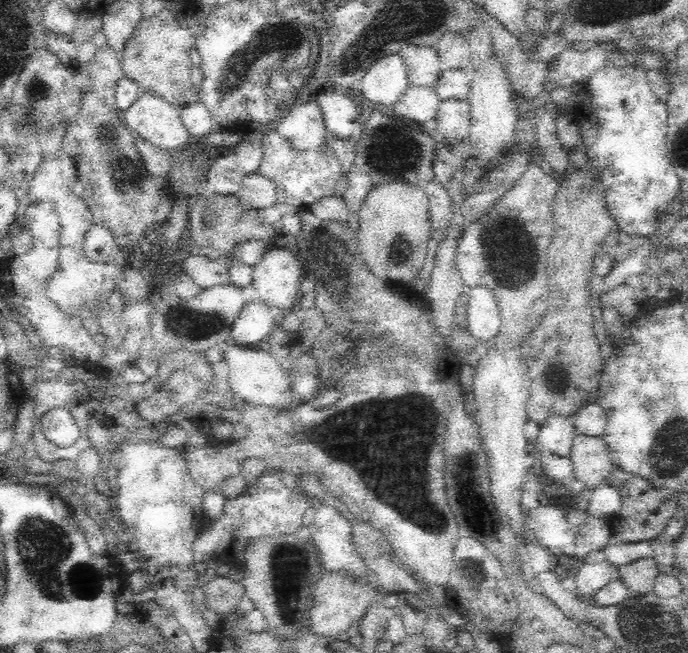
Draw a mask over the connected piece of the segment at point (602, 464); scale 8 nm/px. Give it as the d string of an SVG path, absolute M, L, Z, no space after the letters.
M576 436L572 444L572 466L574 476L586 486L596 488L604 482L604 478L612 470L612 462L608 458L608 446L598 436Z

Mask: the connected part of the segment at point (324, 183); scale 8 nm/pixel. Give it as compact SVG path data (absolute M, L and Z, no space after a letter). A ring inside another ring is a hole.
M268 132L262 136L262 150L264 150L264 158L260 164L258 174L270 178L276 182L278 186L278 194L282 192L286 198L286 204L294 204L294 206L310 206L320 198L332 196L336 182L342 174L340 164L336 162L336 158L328 152L320 150L296 150L290 146L290 142L278 134L278 132Z

